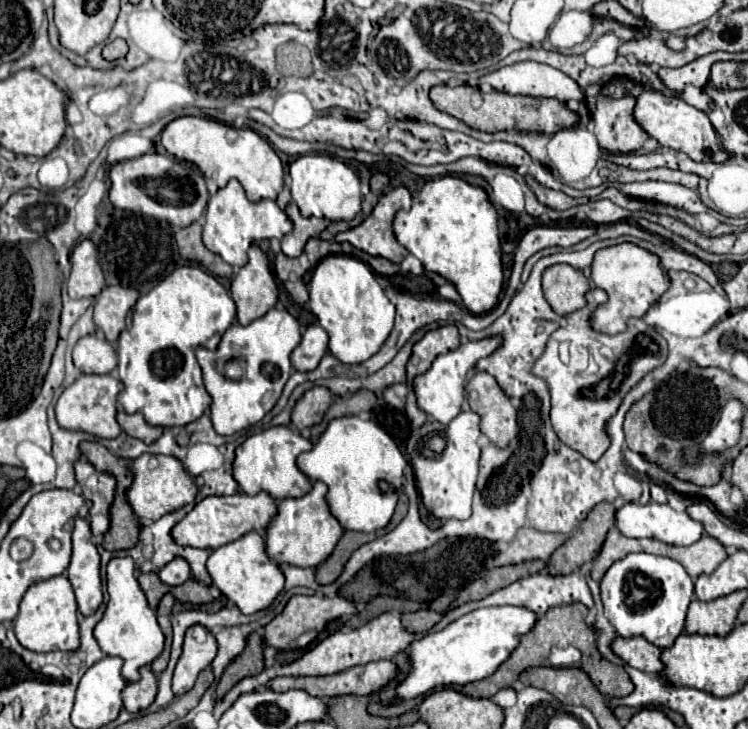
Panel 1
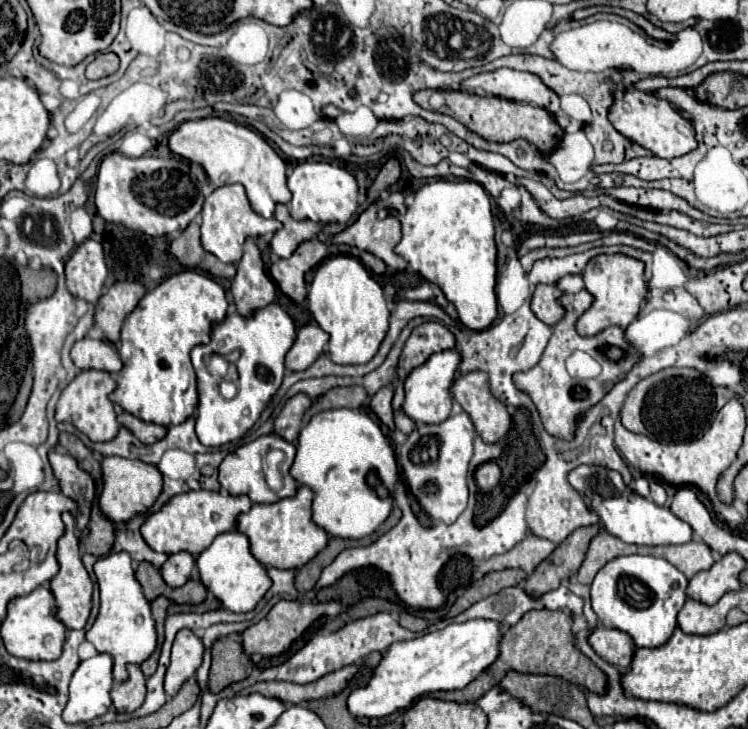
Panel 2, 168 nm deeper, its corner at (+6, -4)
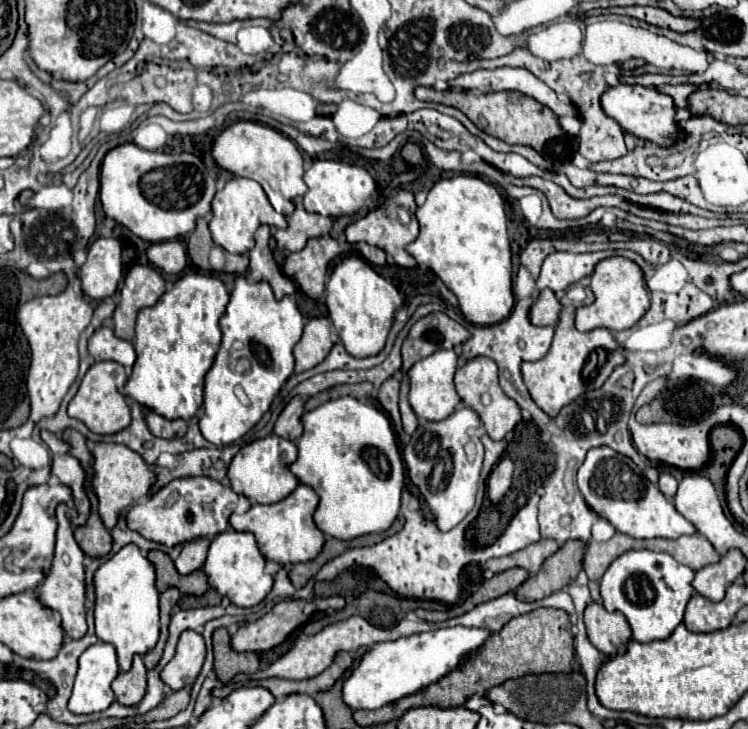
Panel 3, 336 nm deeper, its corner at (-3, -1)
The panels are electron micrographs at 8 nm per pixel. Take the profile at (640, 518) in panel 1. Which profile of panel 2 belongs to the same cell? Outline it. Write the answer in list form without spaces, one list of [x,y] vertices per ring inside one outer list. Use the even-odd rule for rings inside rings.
[[[582,464],[568,474],[568,480],[574,490],[578,490],[580,494],[586,492],[588,508],[600,516],[604,528],[626,544],[662,546],[662,544],[686,544],[692,540],[692,528],[684,520],[676,518],[670,512],[670,508],[658,506],[652,500],[636,494],[630,486],[624,484],[622,476],[616,470]]]

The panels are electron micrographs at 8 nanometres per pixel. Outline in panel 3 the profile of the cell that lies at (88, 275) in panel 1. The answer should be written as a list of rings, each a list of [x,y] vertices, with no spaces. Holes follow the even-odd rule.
[[[99,237],[87,251],[87,261],[79,269],[83,293],[95,301],[111,297],[123,277],[121,243]]]

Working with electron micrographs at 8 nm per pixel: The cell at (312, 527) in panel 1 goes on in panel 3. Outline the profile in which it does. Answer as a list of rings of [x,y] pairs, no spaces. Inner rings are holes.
[[[299,485],[289,497],[277,503],[269,503],[269,505],[255,503],[245,513],[233,513],[229,523],[237,531],[253,533],[265,559],[271,559],[281,565],[305,563],[305,561],[315,559],[325,545],[325,535],[313,521],[313,513],[317,505],[319,505],[317,493],[309,485]]]

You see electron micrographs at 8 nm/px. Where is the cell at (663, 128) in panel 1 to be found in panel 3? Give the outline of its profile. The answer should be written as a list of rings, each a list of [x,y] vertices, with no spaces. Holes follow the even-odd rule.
[[[619,85],[619,87],[609,87],[609,91],[603,93],[601,97],[603,111],[613,117],[627,133],[633,133],[635,137],[649,141],[659,147],[673,147],[677,141],[685,139],[685,131],[679,127],[675,119],[675,105],[669,95],[659,93],[653,87],[643,87],[643,85]]]

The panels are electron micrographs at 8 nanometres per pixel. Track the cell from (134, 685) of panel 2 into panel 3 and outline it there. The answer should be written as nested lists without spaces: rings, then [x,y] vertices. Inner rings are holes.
[[[137,655],[133,659],[133,667],[127,673],[119,673],[113,681],[115,699],[123,705],[137,705],[147,693],[147,669],[143,665],[143,657]]]

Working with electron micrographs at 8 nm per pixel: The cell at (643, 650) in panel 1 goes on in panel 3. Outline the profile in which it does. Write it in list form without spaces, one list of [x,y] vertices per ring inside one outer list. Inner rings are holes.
[[[591,603],[585,609],[585,627],[591,643],[605,655],[617,655],[617,641],[621,643],[619,653],[627,651],[627,643],[631,639],[629,623],[625,621],[623,613],[609,613],[601,605]]]

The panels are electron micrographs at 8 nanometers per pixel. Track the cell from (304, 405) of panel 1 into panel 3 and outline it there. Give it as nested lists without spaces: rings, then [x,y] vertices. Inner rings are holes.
[[[293,397],[287,407],[281,411],[279,421],[275,423],[275,435],[289,439],[289,441],[297,441],[303,433],[303,425],[301,425],[301,417],[303,417],[303,399],[301,397]]]

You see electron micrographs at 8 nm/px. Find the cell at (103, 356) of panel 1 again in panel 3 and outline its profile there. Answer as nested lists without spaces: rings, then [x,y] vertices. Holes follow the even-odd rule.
[[[109,325],[99,327],[89,339],[89,355],[95,361],[117,361],[127,371],[135,363],[135,349],[131,341],[119,339]]]

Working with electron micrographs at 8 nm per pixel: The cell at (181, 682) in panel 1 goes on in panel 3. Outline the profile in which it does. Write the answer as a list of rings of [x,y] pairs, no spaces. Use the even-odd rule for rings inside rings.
[[[183,631],[175,657],[161,671],[161,679],[173,691],[183,689],[185,685],[193,685],[203,667],[203,661],[205,661],[203,637],[195,631]]]

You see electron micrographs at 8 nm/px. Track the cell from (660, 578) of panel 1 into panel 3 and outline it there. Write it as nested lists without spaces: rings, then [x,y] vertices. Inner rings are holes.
[[[649,549],[627,551],[609,565],[601,579],[603,605],[607,611],[621,611],[627,617],[635,641],[661,641],[683,621],[685,605],[693,595],[693,577],[695,573],[677,563],[669,553],[655,553]]]

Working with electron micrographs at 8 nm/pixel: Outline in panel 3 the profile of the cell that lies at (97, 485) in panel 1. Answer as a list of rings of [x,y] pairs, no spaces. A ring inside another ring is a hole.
[[[45,429],[41,431],[41,439],[49,445],[49,449],[53,453],[51,473],[73,491],[73,501],[75,501],[75,507],[79,513],[73,523],[77,527],[81,527],[81,525],[85,525],[89,511],[91,511],[91,503],[89,503],[89,497],[85,491],[85,471],[83,471],[79,459],[75,459],[69,453],[69,445],[63,439],[55,437],[53,433],[49,433]]]

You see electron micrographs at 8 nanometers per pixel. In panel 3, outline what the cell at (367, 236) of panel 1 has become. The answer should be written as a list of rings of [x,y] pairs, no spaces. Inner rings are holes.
[[[400,189],[400,192],[399,205],[403,205],[403,207],[411,213],[411,221],[409,221],[407,225],[403,225],[399,219],[389,217],[387,211],[385,211],[385,207],[377,207],[377,209],[373,209],[373,211],[369,211],[369,213],[367,213],[363,219],[359,219],[357,223],[349,225],[349,227],[345,229],[345,235],[347,235],[347,241],[349,241],[349,243],[365,241],[365,243],[369,243],[369,245],[375,245],[375,247],[383,249],[395,264],[405,268],[413,268],[415,267],[415,259],[405,251],[405,245],[411,243],[411,241],[417,237],[417,233],[419,233],[419,225],[417,225],[417,219],[415,219],[415,207],[417,207],[417,205],[415,205],[414,194],[412,192],[405,189]]]

